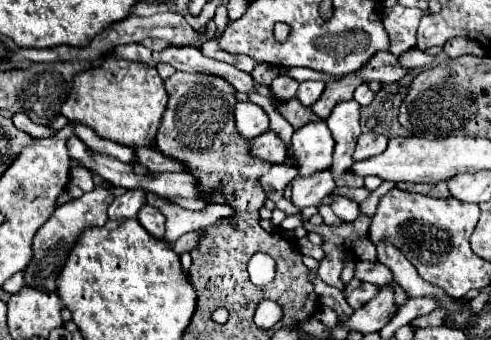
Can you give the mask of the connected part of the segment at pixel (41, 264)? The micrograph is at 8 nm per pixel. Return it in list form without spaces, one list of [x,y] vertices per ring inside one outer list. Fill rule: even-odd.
[[[95,186],[95,190],[83,194],[81,198],[59,206],[33,238],[33,262],[29,262],[29,266],[25,268],[25,286],[45,290],[45,292],[55,292],[57,290],[55,280],[57,280],[57,276],[65,264],[65,258],[67,258],[71,246],[75,244],[77,236],[85,228],[103,226],[107,222],[107,206],[111,202],[113,202],[111,192],[103,186]]]

